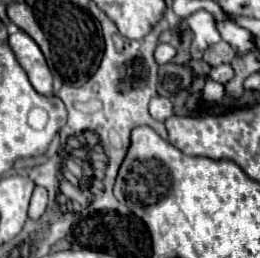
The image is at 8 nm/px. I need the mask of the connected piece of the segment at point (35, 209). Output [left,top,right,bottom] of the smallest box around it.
[29,187,49,221]

